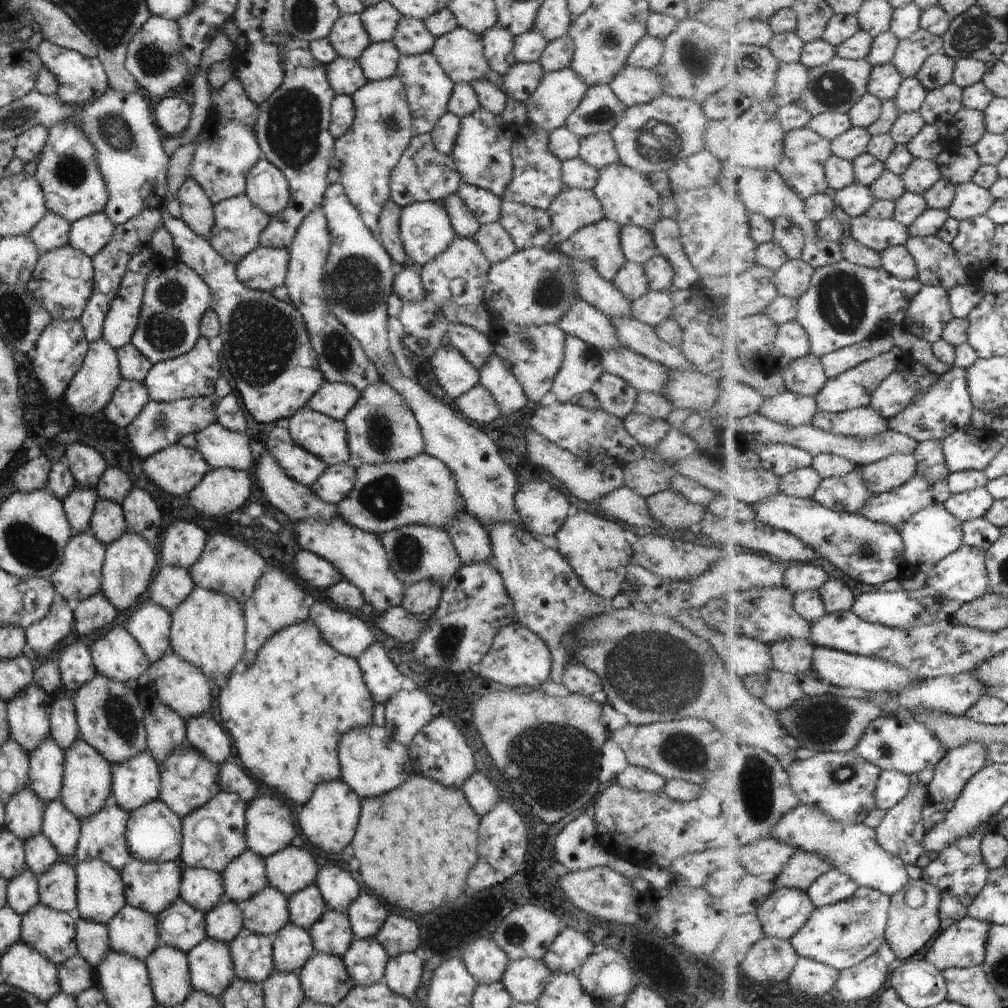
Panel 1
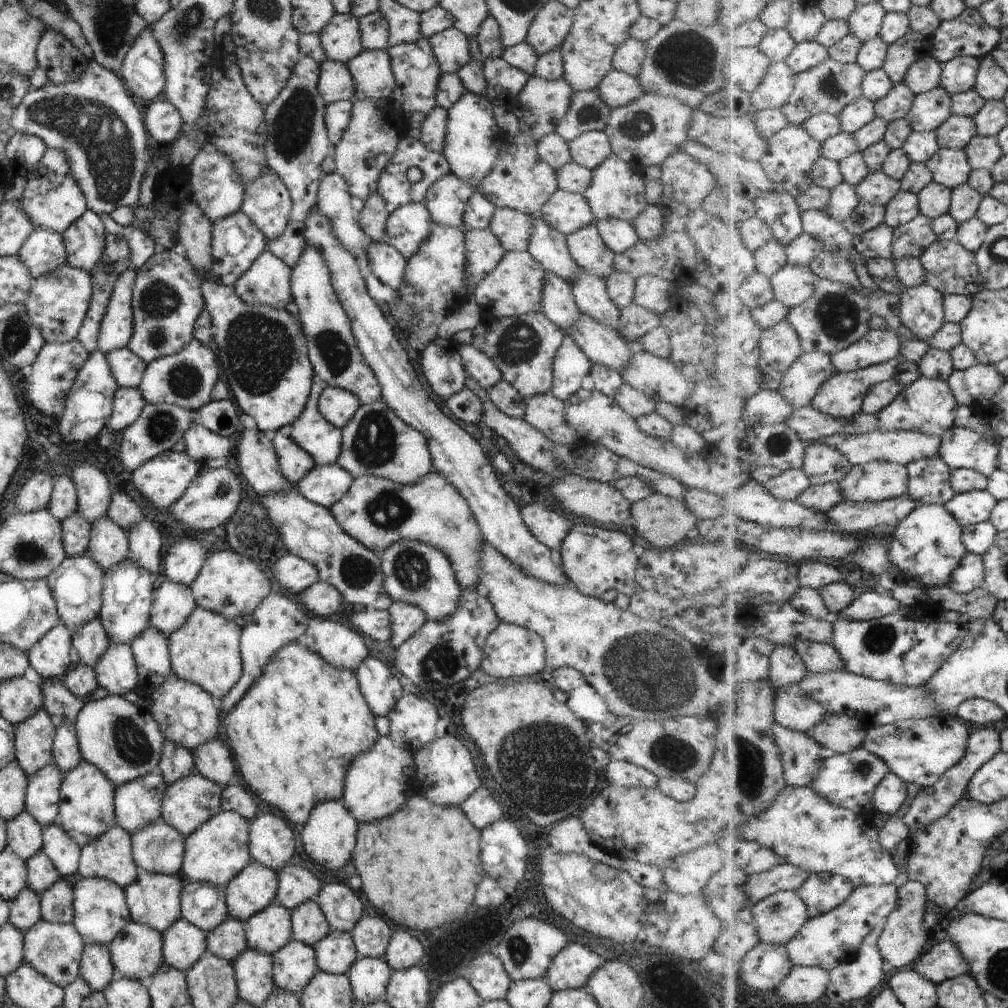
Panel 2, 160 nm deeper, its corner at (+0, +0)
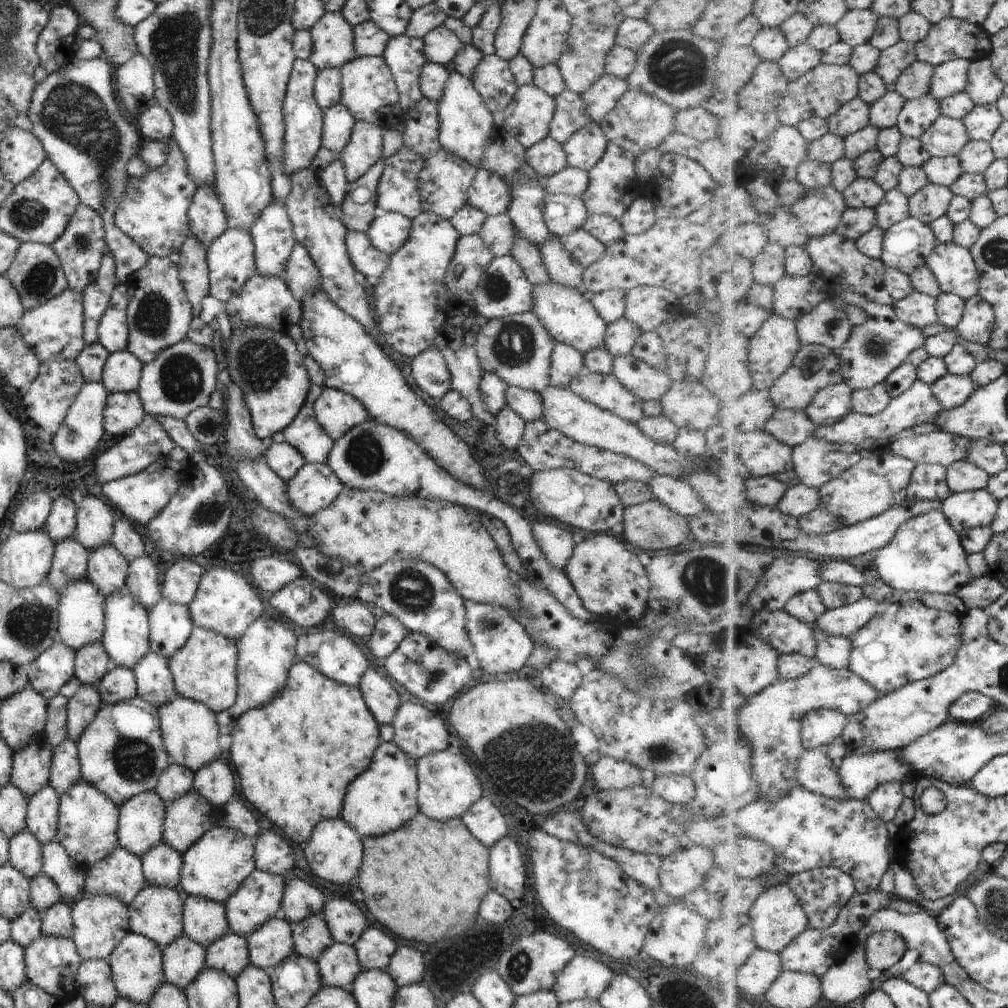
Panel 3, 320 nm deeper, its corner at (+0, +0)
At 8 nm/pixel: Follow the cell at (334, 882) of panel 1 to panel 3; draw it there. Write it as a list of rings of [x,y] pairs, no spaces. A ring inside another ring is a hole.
[[[331,898],[320,910],[322,921],[335,943],[353,946],[367,928],[363,912],[355,903]]]

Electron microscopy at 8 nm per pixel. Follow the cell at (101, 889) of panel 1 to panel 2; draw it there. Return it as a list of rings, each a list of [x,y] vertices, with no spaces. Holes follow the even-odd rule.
[[[76,877],[71,882],[73,916],[70,923],[84,945],[106,945],[130,920],[123,889],[101,877]]]

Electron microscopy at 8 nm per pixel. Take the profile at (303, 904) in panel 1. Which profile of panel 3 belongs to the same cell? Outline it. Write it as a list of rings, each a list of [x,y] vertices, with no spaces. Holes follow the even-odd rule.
[[[311,915],[290,927],[293,952],[314,961],[324,948],[331,946],[331,938],[321,915]]]

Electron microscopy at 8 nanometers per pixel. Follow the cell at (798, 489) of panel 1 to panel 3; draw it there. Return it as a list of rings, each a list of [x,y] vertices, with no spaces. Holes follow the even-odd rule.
[[[776,476],[753,477],[746,480],[748,500],[757,507],[777,508],[788,486]]]

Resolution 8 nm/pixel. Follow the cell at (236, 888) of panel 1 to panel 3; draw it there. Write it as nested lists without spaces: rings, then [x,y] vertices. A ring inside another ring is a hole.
[[[257,869],[252,870],[251,874],[223,904],[230,932],[246,938],[273,916],[279,915],[283,889],[283,879],[279,875],[261,872]]]

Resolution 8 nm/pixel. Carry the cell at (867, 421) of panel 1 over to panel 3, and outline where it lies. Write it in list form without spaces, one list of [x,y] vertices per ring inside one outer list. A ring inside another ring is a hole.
[[[777,408],[763,430],[789,446],[798,447],[814,436],[816,428],[806,411]]]

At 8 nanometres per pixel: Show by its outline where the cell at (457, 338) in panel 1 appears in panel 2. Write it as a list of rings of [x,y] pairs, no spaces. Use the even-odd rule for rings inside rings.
[[[471,344],[460,345],[459,354],[464,372],[479,385],[479,388],[491,388],[501,380],[500,372],[491,360]]]

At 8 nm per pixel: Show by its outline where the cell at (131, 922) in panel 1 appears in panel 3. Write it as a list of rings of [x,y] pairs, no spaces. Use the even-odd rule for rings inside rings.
[[[127,932],[106,958],[119,997],[147,1006],[155,989],[163,982],[162,951],[141,935]]]

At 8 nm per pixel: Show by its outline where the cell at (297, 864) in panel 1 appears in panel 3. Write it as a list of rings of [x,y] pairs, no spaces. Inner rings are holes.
[[[298,873],[297,878],[284,886],[279,916],[289,926],[293,926],[311,915],[319,915],[324,902],[320,891],[303,881]]]

